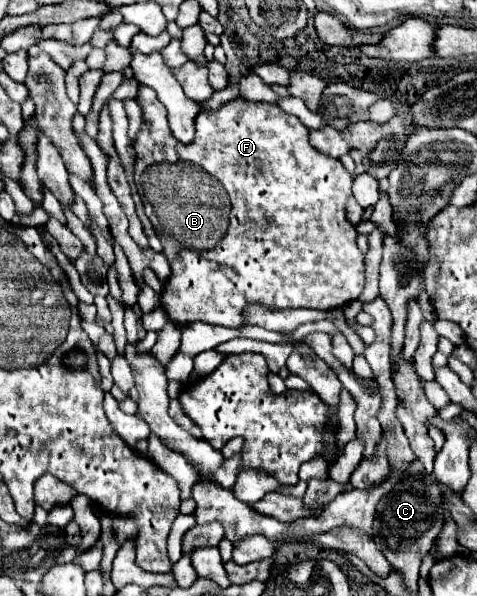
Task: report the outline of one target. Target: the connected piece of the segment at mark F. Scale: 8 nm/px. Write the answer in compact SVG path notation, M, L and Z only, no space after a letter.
M139 84L139 94L135 98L143 110L143 126L137 134L137 140L133 144L135 152L137 152L137 168L151 168L151 164L199 164L201 168L205 168L207 172L211 172L211 176L215 176L215 180L219 180L221 188L227 192L227 198L231 200L231 222L227 224L227 232L223 232L223 236L219 236L219 240L215 240L215 248L187 248L187 244L175 244L175 240L171 240L171 236L167 236L167 232L163 232L163 228L159 228L159 220L155 220L155 216L147 216L155 228L155 234L159 236L161 244L163 244L163 254L167 256L169 264L171 264L171 278L165 282L165 294L161 296L161 304L163 310L167 312L167 316L177 322L177 324L187 324L187 322L207 322L207 324L219 324L219 326L229 326L229 328L243 328L245 326L245 316L243 316L243 308L247 304L261 304L267 308L315 308L315 310L333 310L333 308L341 308L345 302L351 302L355 298L359 298L359 294L365 288L365 264L363 264L363 254L357 248L357 230L353 228L353 224L349 224L349 220L345 218L345 202L351 196L351 186L353 186L353 176L349 176L349 172L343 168L343 164L337 158L325 156L321 152L317 152L311 144L309 144L309 130L297 120L297 116L289 116L285 114L277 104L269 104L269 102L251 102L245 98L237 98L231 100L227 104L223 104L217 110L201 110L197 114L197 132L195 132L195 140L191 144L181 144L179 140L175 140L175 136L169 130L167 124L167 112L163 108L163 104L159 102L157 94L153 88Z

